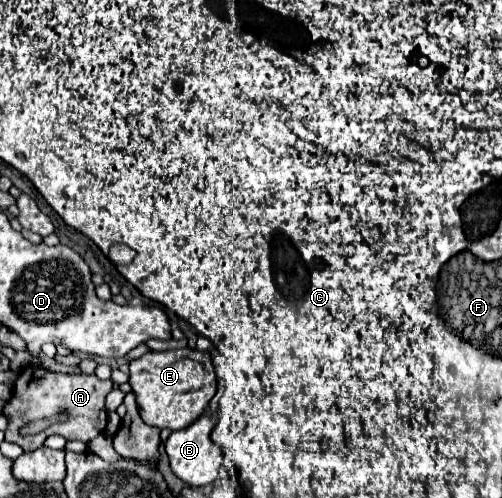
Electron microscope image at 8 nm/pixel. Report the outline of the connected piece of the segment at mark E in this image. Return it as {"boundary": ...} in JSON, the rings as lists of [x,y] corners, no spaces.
{"boundary":[[[191,348],[147,352],[141,358],[131,360],[129,368],[131,390],[137,396],[141,418],[149,426],[183,430],[203,414],[217,392],[217,376],[209,352],[199,352]]]}

